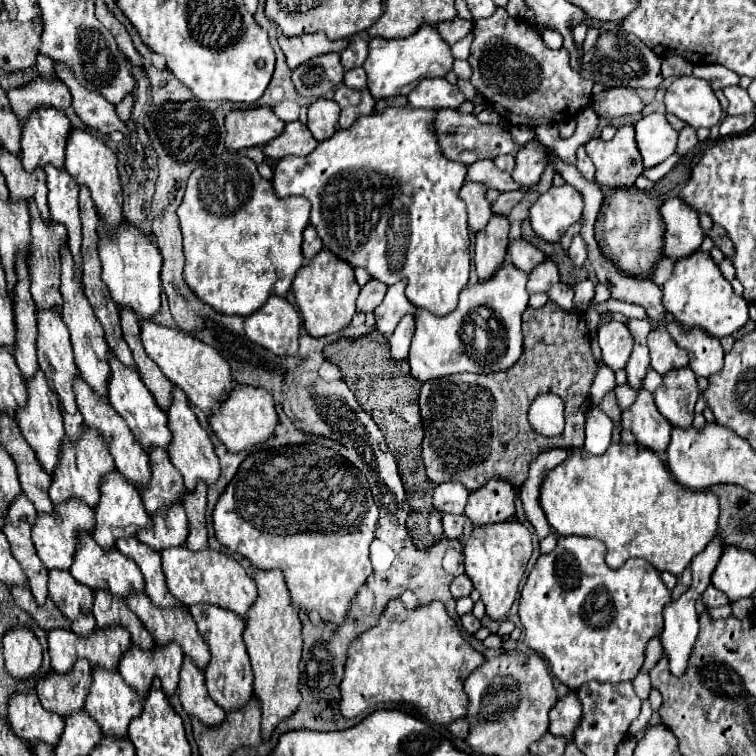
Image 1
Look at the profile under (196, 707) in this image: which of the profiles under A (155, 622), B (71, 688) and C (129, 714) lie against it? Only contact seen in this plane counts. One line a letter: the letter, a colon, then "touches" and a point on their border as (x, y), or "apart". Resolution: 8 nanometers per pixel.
A: touches (194, 663)
B: apart
C: apart

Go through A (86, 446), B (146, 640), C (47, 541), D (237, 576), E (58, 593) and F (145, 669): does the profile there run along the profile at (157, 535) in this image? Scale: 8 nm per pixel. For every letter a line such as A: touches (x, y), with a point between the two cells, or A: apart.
A: apart
B: apart
C: apart
D: touches (173, 547)
E: apart
F: apart

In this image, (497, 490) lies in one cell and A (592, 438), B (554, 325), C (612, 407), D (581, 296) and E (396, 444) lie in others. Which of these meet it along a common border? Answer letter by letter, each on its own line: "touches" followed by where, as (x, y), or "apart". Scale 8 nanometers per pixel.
A: apart
B: touches (493, 478)
C: apart
D: apart
E: apart

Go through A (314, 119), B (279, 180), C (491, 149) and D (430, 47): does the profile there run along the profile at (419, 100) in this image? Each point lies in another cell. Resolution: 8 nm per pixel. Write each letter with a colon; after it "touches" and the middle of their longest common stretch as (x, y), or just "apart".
A: apart
B: touches (422, 108)
C: touches (447, 108)
D: touches (425, 78)

